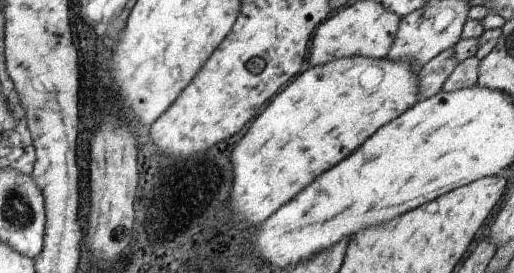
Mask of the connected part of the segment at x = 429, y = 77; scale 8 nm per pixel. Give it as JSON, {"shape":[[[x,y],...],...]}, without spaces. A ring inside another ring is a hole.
{"shape":[[[447,48],[421,68],[419,72],[419,93],[421,94],[421,100],[427,99],[433,94],[438,94],[445,85],[446,79],[458,66],[459,62],[455,57],[453,48]]]}

